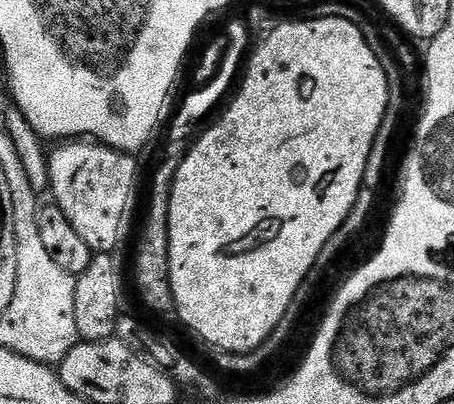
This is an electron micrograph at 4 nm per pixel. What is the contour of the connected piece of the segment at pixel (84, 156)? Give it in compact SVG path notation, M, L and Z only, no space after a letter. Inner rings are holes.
M65 141L57 147L49 155L49 187L53 190L52 202L59 208L63 209L63 213L67 213L67 221L71 221L71 225L79 232L79 237L83 237L83 241L87 241L87 245L94 253L113 253L118 249L117 242L121 239L121 226L125 223L125 214L129 211L129 202L133 199L133 186L137 183L137 163L132 154L116 151L113 147L104 146L96 141Z

